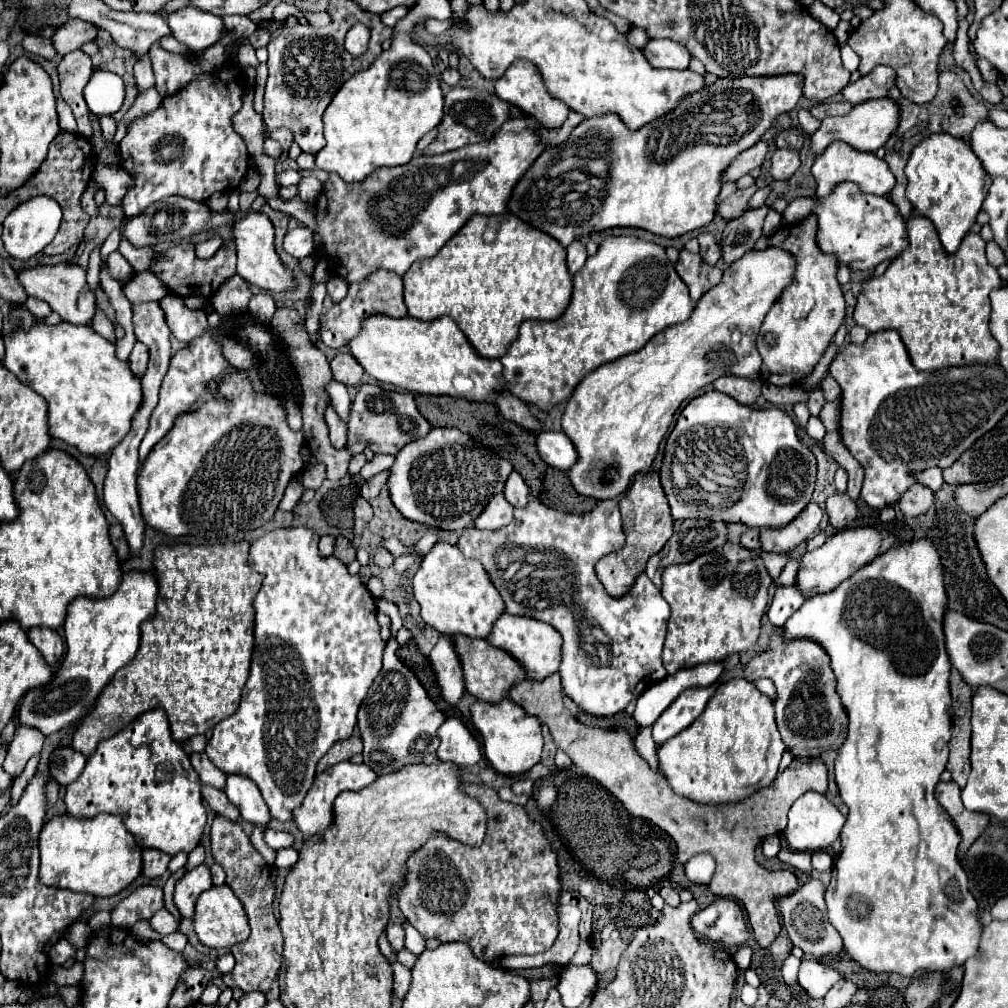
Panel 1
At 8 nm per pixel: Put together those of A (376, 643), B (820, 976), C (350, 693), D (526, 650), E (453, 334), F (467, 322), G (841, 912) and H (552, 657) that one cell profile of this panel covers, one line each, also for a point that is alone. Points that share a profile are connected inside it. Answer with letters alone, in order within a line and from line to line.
A C
B
D H
E
F
G

